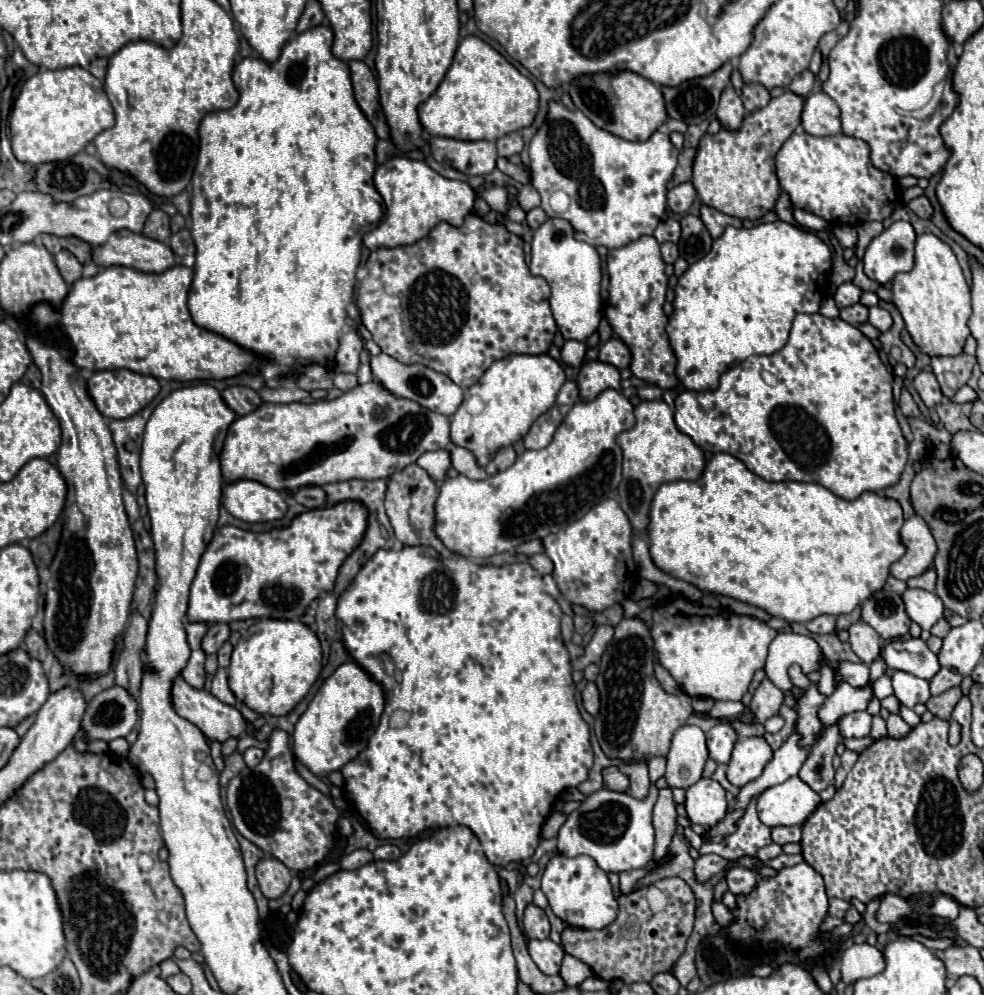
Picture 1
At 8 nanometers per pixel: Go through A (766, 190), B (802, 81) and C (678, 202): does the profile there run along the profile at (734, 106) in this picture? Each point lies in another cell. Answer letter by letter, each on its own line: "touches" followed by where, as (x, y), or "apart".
A: touches (736, 127)
B: apart
C: apart

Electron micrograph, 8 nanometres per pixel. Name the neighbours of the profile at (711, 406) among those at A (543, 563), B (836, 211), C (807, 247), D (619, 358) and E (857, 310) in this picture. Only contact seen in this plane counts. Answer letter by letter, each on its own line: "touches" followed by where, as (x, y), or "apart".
A: apart
B: apart
C: touches (752, 354)
D: apart
E: touches (847, 321)

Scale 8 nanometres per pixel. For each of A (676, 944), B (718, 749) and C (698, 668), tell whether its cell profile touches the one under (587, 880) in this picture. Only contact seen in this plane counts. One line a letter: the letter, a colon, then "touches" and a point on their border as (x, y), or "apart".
A: touches (598, 929)
B: apart
C: apart

